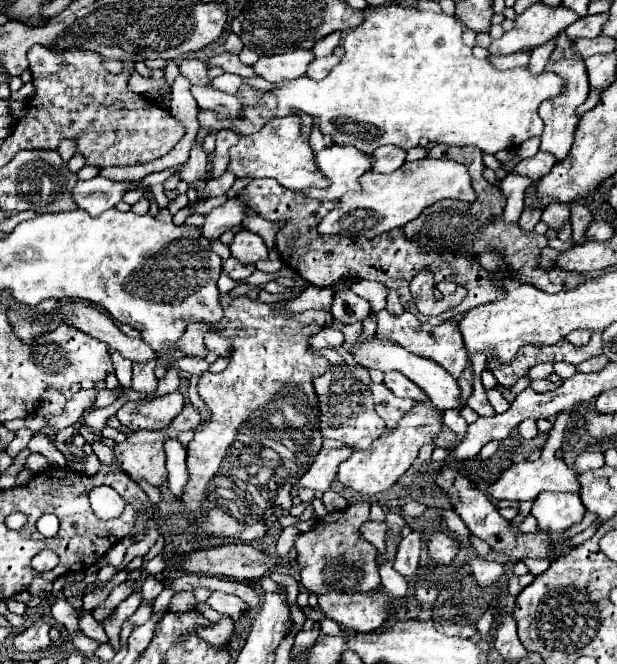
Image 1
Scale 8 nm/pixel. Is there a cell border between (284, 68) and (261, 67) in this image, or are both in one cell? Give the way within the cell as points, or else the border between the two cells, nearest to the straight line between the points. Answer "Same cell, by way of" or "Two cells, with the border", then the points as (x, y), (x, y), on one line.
Same cell, by way of (273, 72)

